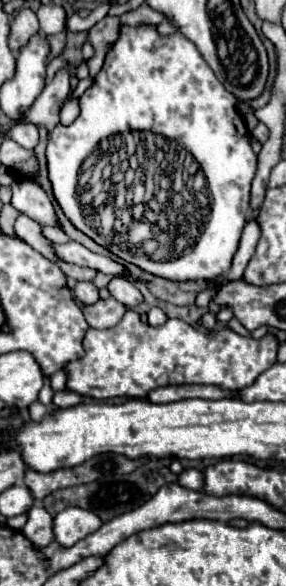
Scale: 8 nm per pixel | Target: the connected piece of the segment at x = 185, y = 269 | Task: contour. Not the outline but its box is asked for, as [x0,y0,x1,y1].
[46,25,256,281]

